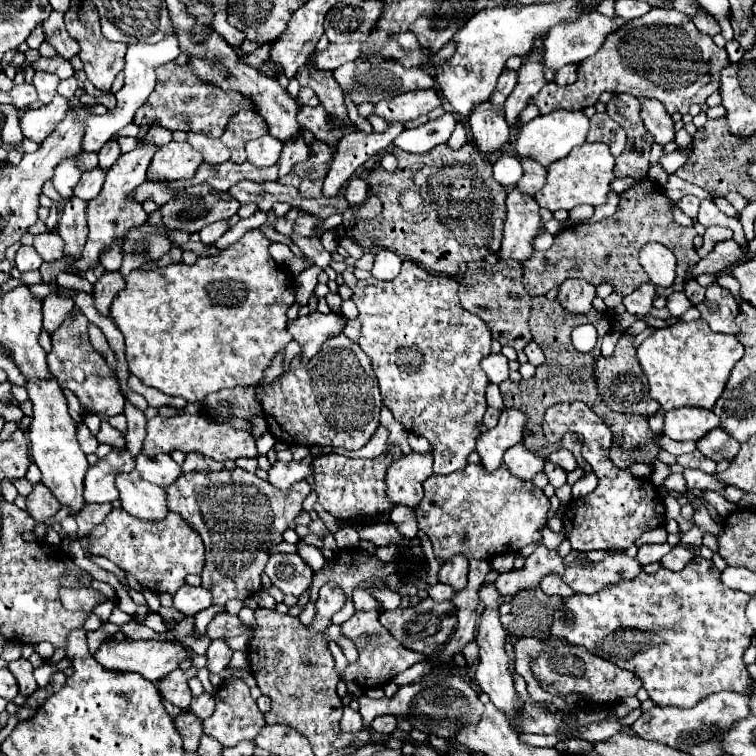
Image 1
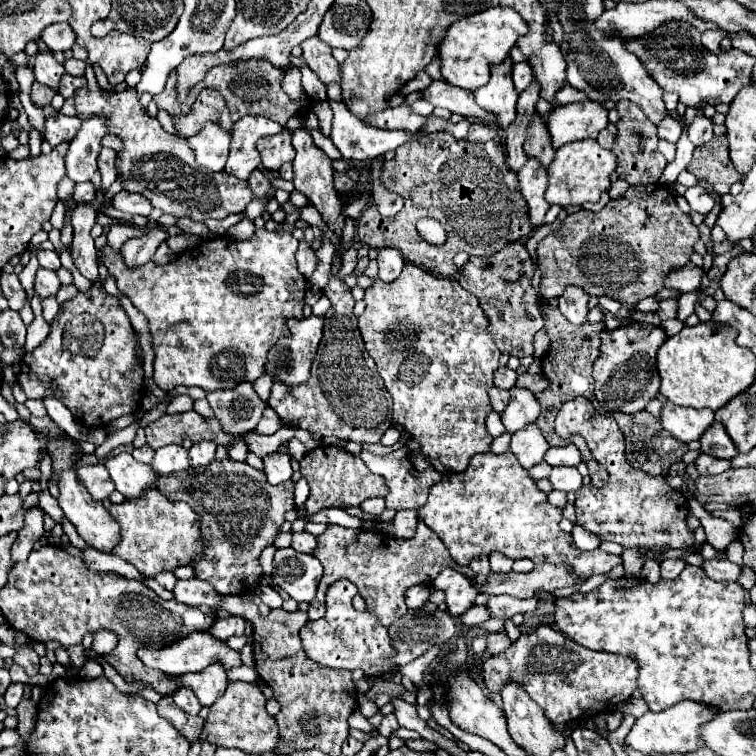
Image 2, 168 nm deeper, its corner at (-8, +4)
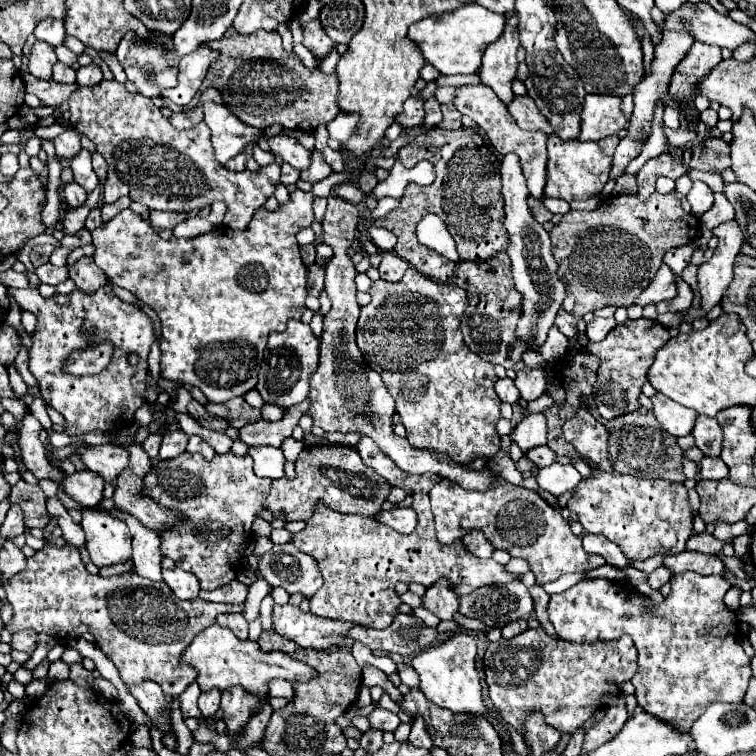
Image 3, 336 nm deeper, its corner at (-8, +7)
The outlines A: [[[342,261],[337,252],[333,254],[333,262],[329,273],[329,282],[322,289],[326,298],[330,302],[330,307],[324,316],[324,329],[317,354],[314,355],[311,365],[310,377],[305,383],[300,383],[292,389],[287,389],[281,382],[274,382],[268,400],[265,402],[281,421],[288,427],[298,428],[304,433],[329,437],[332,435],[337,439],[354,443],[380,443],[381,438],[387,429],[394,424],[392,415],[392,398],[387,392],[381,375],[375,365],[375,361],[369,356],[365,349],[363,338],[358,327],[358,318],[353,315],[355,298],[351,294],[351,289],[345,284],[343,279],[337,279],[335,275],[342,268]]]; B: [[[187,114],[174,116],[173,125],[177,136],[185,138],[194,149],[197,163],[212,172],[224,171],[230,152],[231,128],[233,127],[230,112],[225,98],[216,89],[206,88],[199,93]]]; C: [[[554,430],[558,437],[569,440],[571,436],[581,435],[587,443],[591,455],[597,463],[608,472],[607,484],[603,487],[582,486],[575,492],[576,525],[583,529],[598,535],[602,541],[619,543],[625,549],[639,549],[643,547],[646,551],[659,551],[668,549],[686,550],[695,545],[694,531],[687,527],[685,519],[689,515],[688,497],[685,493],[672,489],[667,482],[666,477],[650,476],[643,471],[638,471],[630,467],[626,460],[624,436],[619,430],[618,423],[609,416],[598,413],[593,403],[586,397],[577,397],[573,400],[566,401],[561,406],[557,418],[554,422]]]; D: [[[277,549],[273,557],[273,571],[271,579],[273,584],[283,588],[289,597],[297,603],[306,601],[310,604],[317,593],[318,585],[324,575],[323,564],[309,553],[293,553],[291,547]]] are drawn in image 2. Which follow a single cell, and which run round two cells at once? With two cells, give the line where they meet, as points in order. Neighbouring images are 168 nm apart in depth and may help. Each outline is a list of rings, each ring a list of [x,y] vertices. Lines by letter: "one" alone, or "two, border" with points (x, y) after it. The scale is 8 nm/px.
A: one
B: two, border (230, 132), (215, 120), (210, 119), (188, 139)
C: one
D: one

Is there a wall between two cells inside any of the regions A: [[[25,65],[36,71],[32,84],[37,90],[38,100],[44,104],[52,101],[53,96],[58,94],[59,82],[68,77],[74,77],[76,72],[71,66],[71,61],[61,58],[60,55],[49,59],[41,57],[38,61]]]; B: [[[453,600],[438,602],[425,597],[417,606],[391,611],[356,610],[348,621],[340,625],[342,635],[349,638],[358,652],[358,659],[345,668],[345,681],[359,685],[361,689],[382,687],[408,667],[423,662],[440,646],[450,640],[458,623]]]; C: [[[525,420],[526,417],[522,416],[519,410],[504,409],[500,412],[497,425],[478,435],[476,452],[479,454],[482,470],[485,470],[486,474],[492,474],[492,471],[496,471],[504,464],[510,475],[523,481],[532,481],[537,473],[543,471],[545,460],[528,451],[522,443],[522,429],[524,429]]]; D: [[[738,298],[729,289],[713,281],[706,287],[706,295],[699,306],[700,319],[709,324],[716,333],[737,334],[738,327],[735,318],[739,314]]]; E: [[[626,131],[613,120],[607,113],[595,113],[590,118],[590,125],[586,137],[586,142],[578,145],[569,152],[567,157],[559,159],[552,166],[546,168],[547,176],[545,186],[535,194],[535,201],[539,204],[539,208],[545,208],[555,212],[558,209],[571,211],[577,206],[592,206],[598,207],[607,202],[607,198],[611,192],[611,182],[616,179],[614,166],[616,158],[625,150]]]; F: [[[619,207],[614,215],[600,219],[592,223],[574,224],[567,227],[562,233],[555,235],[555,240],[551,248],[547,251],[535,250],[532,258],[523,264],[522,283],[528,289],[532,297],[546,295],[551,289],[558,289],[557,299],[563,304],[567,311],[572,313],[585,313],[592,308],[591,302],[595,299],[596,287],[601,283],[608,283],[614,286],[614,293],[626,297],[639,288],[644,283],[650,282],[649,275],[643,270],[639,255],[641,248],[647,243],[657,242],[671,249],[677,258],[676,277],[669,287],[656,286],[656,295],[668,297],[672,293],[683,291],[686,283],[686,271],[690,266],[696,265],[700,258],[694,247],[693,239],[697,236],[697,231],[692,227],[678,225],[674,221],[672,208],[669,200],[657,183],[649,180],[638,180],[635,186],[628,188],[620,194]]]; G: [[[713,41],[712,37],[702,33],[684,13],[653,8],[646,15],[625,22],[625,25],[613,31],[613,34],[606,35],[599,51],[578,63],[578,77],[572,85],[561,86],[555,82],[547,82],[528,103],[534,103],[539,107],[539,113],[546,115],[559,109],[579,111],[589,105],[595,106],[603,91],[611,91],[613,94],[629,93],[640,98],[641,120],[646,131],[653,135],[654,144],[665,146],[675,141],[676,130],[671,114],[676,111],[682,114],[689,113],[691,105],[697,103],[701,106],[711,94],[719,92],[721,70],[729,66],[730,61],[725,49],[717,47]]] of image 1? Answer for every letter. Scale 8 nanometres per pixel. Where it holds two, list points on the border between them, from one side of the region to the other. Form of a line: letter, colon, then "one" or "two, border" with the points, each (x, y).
A: two, border (36, 71), (48, 71), (62, 79)
B: two, border (380, 611), (378, 621), (394, 638), (404, 646), (426, 655)
C: two, border (521, 442), (511, 446), (502, 455), (502, 463)
D: one
E: two, border (586, 142), (603, 142), (616, 157)
F: two, border (560, 286), (567, 278), (582, 277), (595, 288)
G: two, border (640, 98), (655, 98), (670, 114)

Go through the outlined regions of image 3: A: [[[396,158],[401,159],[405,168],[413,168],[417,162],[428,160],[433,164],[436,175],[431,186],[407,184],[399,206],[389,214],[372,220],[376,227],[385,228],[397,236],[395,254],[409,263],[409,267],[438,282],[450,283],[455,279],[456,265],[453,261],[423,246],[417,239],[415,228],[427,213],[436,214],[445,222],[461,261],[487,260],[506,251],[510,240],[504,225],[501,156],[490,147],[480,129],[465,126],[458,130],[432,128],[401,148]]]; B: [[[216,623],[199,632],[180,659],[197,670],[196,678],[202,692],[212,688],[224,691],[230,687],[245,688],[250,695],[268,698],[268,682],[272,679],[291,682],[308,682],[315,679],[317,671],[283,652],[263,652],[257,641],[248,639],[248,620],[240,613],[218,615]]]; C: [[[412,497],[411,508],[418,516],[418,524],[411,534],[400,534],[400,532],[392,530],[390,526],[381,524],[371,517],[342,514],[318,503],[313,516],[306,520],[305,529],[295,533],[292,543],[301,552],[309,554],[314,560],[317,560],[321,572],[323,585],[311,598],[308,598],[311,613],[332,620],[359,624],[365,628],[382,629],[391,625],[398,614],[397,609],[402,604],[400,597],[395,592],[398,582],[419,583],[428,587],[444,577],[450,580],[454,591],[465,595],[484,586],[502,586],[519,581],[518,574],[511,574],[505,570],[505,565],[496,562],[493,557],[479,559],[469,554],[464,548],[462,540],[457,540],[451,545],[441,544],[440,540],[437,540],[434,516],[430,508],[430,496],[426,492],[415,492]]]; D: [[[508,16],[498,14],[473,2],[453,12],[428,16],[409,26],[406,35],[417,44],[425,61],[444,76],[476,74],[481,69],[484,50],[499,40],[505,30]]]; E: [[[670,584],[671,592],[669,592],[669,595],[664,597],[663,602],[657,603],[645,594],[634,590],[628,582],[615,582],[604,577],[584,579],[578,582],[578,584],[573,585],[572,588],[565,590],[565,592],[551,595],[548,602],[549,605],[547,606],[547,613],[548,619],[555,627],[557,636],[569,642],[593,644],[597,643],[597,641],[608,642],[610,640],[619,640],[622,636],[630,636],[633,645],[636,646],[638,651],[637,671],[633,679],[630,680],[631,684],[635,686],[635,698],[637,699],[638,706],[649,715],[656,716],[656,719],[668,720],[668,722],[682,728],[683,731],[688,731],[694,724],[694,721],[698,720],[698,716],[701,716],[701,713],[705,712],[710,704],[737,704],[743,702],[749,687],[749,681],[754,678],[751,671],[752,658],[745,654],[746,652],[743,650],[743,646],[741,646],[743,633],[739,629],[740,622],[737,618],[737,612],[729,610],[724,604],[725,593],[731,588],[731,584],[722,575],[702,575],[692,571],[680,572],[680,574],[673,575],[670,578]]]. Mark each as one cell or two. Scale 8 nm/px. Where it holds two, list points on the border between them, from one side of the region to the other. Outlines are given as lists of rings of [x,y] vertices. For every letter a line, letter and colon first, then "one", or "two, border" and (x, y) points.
A: one
B: two, border (215, 623), (224, 625), (239, 638), (247, 639)
C: one
D: one
E: one

